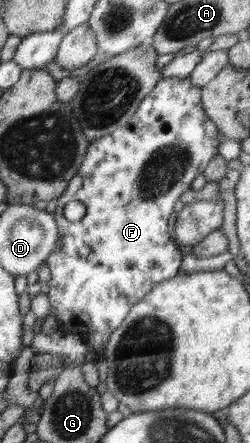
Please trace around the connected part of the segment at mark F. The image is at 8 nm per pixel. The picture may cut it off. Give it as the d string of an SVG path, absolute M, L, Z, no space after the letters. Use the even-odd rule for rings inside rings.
M188 77L162 78L140 102L128 123L100 139L90 141L81 166L58 197L53 216L62 242L55 245L45 259L51 273L47 296L50 307L56 309L54 317L58 331L81 335L94 349L94 365L99 358L96 350L106 345L132 305L156 284L179 274L184 255L179 250L180 244L170 238L168 219L180 195L191 189L194 179L203 173L213 157L219 155L221 142L216 124L204 111L201 87L194 87ZM70 201L80 201L86 207L86 213L79 221L70 222L64 217L64 206Z

